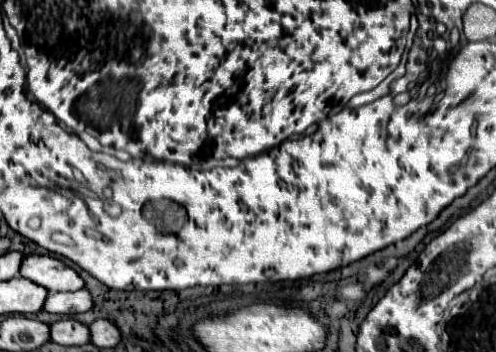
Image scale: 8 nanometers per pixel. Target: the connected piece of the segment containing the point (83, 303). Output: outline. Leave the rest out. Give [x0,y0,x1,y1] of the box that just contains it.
[44,288,94,316]

